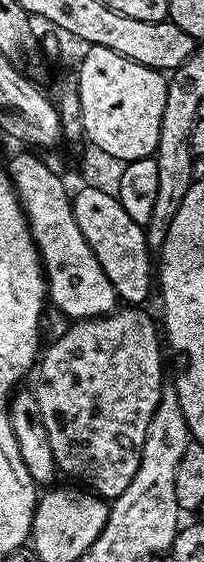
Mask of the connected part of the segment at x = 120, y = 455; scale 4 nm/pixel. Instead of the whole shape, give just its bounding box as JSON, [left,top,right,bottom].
[32,307,162,499]

